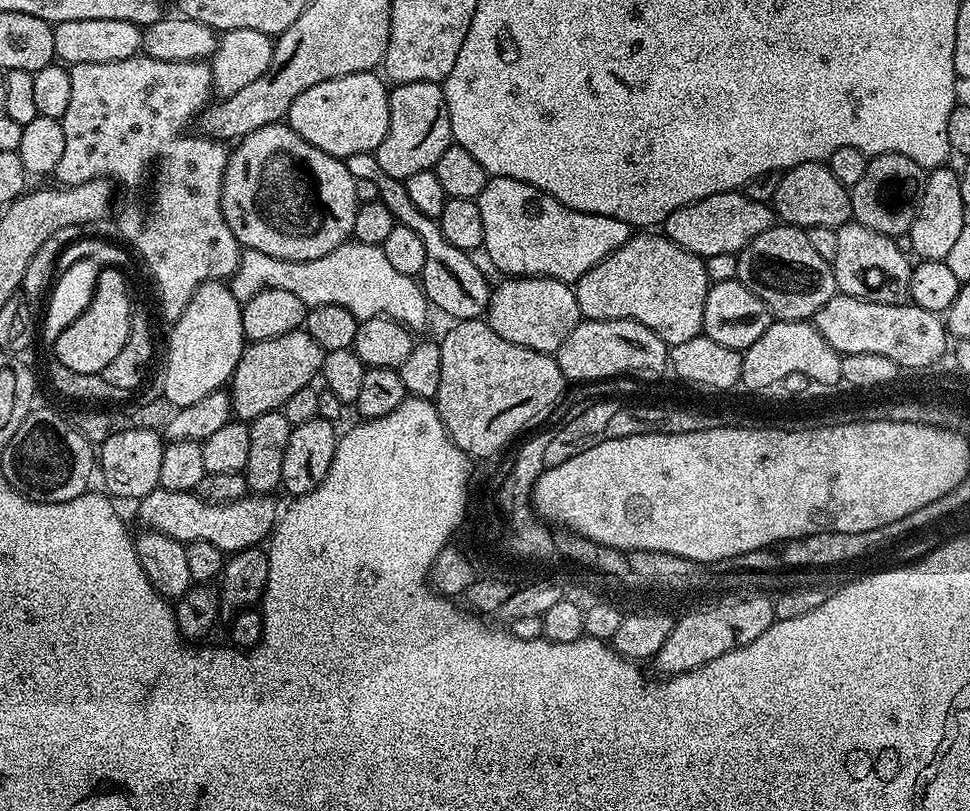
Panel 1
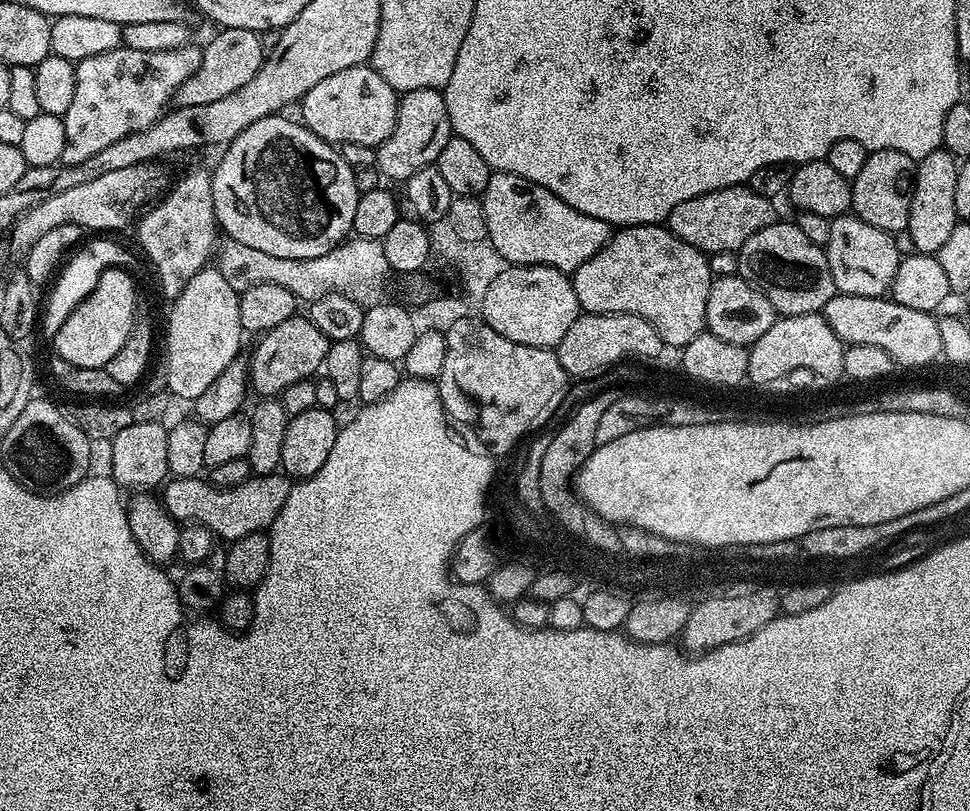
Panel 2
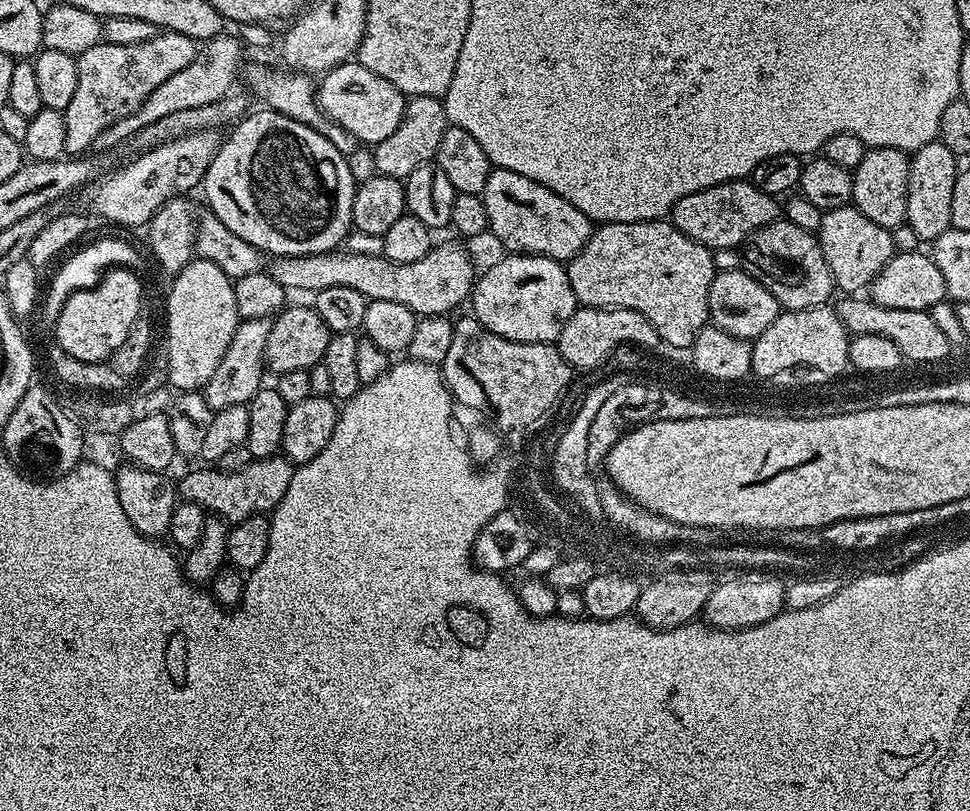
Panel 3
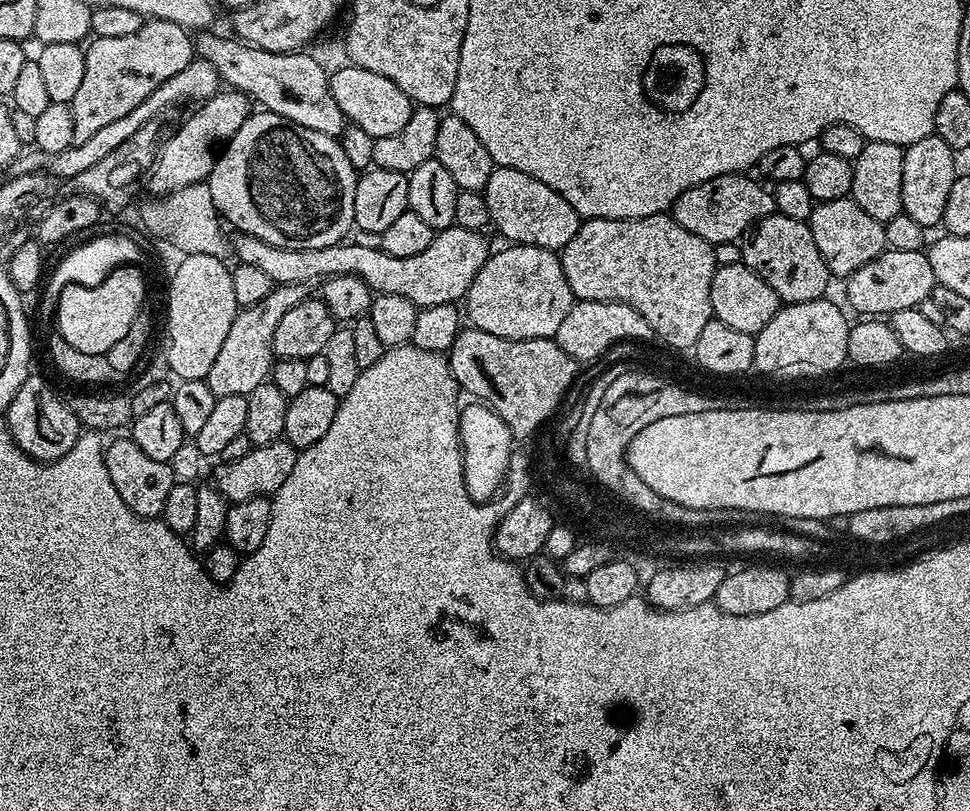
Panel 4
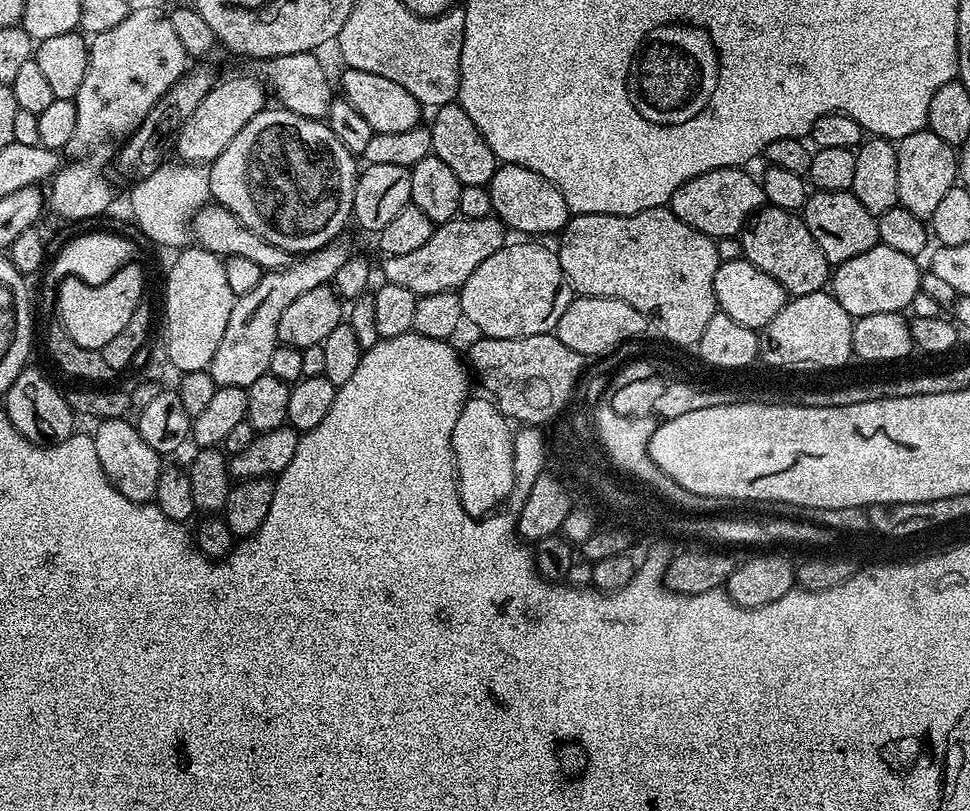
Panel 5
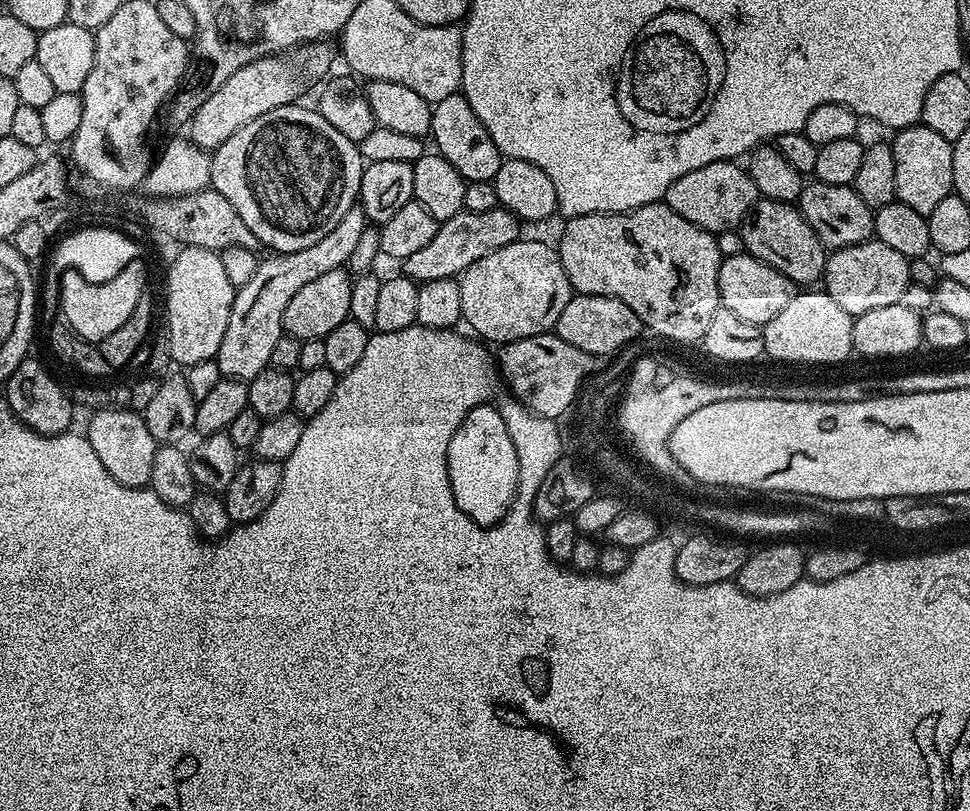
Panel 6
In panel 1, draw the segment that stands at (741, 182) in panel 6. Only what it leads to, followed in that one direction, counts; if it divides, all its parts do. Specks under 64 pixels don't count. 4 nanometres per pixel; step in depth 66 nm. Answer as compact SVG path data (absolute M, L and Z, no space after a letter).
M743 191L710 194L693 204L674 210L664 219L663 235L690 254L707 258L714 254L736 256L766 230L774 226L774 212L768 204L745 196Z

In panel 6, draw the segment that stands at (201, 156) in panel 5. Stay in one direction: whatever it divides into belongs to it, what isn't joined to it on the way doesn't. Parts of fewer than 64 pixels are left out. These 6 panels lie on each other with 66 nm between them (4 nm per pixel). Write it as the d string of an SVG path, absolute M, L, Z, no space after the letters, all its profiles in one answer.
M328 42L301 44L291 52L263 56L234 70L234 74L230 74L230 78L226 78L226 82L222 82L222 86L218 86L218 90L214 90L214 94L210 94L210 98L206 98L206 102L202 102L200 109L192 115L186 128L187 135L199 148L214 150L222 146L230 134L254 122L254 118L262 118L262 114L270 110L297 103L300 95L315 80L323 81L333 71L330 45Z

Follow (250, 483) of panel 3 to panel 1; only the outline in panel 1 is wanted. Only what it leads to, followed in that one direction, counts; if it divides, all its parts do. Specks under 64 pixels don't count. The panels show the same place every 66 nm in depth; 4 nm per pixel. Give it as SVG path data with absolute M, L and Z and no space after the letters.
M158 487L138 501L138 508L145 529L166 534L183 545L195 540L210 542L210 546L231 554L263 545L271 537L278 519L276 498L272 494L249 494L234 502L212 504L195 491L167 492Z

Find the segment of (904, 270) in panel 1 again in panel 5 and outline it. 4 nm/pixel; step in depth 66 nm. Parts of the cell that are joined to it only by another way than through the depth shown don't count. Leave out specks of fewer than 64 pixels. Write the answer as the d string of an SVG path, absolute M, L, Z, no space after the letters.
M813 191L802 209L802 215L810 234L814 234L814 242L818 242L818 250L826 254L829 265L835 266L855 258L858 254L866 254L875 244L880 243L876 217L854 194L846 192Z

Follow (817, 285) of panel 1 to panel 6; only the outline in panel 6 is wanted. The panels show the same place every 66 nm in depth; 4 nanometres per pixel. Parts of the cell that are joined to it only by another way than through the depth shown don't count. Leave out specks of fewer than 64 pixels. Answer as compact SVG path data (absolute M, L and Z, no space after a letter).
M757 199L756 205L749 208L744 216L738 231L744 239L744 250L749 256L774 266L774 270L786 274L793 285L812 286L815 280L817 283L823 277L826 249L818 234L810 230L806 218L795 203Z

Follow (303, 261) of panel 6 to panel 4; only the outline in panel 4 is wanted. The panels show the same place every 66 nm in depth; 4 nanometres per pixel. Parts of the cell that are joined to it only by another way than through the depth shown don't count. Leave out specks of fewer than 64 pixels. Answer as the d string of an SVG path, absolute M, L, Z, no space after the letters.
M281 284L273 287L270 294L255 303L254 306L243 308L230 326L226 341L218 352L210 373L205 380L217 399L222 397L247 396L255 386L267 381L271 373L273 354L273 338L275 327L282 320L282 315L292 309L298 302L307 299L308 288L305 284Z

